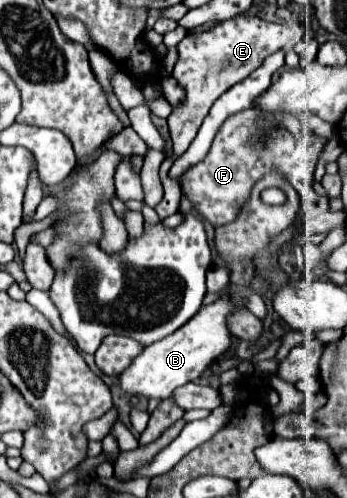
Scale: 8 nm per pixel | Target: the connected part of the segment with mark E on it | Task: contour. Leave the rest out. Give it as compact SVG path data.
M233 17L229 21L219 23L217 27L213 27L207 33L187 35L177 45L179 59L175 63L173 77L177 79L179 87L183 87L185 99L179 105L175 105L173 113L167 117L169 129L171 129L171 139L173 139L173 157L166 157L159 169L159 176L164 189L163 201L157 207L157 215L161 219L177 213L179 199L181 199L181 187L168 176L169 169L174 161L187 151L187 147L195 139L195 135L197 135L203 119L207 117L209 109L213 107L213 103L225 91L229 91L235 83L243 81L257 67L261 67L261 63L269 55L277 53L289 41L289 35L291 35L289 25L267 23L263 19Z

